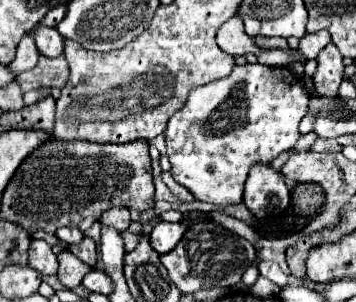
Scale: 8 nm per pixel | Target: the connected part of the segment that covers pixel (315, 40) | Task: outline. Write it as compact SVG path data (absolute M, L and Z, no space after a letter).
M319 31L315 35L305 35L301 41L299 41L299 51L307 57L307 59L315 59L319 55L319 51L323 47L327 47L331 43L329 39L329 33L327 31Z

